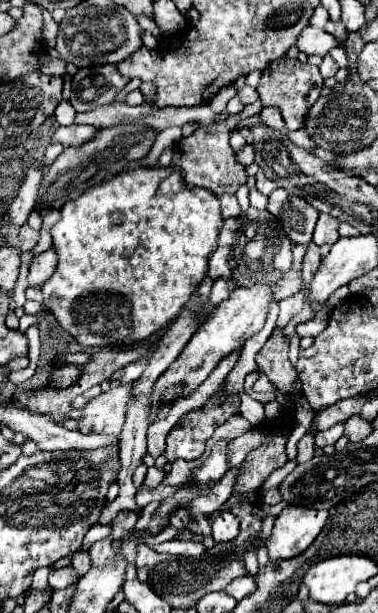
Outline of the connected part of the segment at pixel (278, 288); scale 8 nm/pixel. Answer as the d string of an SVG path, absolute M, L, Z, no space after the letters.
M292 244L292 266L290 270L286 272L272 272L272 276L268 276L266 282L260 282L260 284L254 284L252 288L236 288L232 292L232 296L214 306L208 320L198 328L198 332L192 336L192 340L186 344L186 348L180 352L180 356L172 362L172 366L156 380L156 386L154 386L154 394L152 394L152 408L148 412L148 420L154 422L156 418L158 420L164 420L168 410L170 410L170 404L168 406L160 406L160 396L172 386L172 384L178 384L178 382L184 382L184 392L182 392L182 398L188 396L196 386L200 386L206 376L218 366L218 362L222 358L226 358L230 352L234 350L240 350L244 346L244 342L262 330L264 322L266 322L266 316L268 316L268 310L270 310L270 304L272 302L280 302L288 296L294 296L300 292L302 288L302 260L304 260L304 254L306 254L306 248L308 246L302 246L302 244Z

